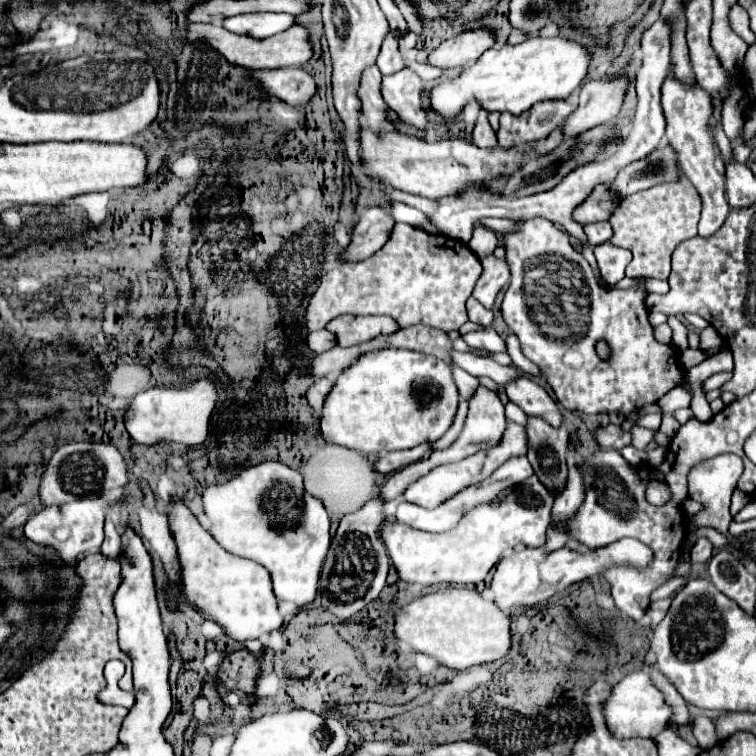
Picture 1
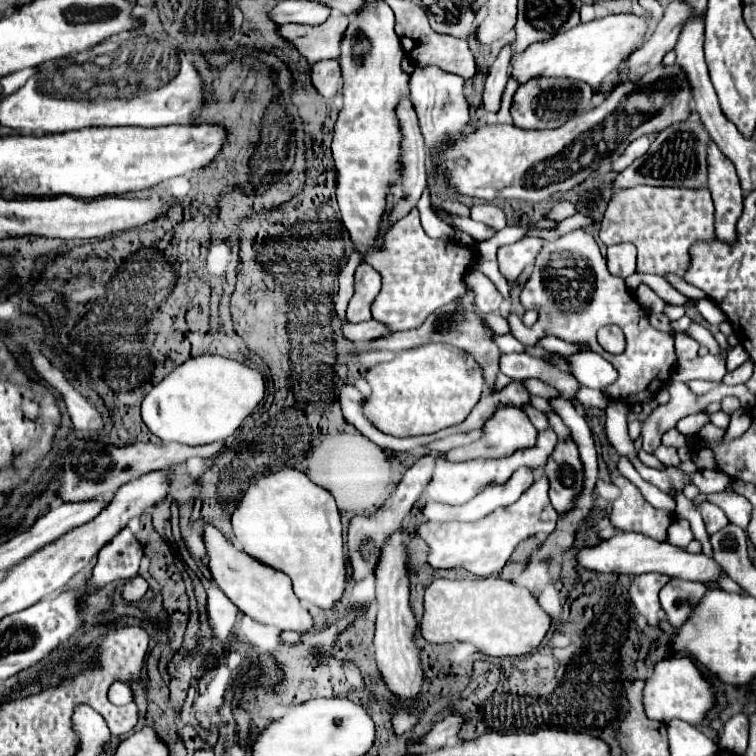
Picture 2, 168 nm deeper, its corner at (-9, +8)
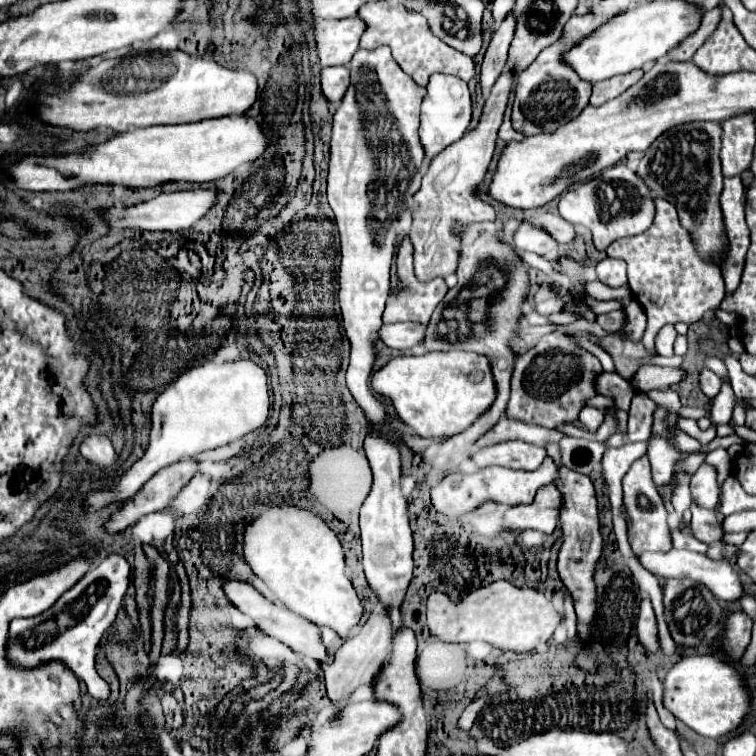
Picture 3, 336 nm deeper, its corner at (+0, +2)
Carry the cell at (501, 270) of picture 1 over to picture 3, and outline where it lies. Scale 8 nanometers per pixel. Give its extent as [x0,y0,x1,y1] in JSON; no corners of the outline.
[515,221,559,255]

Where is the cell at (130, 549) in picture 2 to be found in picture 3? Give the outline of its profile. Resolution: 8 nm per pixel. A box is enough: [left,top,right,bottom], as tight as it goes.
[9,555,129,699]

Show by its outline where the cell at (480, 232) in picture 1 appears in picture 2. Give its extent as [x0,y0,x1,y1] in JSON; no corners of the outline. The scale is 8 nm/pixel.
[472,205,506,231]

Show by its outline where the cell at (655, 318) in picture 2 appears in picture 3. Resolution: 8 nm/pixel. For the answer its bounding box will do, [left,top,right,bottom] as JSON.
[704,354,729,379]

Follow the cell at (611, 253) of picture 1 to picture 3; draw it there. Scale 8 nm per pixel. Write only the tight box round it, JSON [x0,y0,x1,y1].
[597,257,627,287]

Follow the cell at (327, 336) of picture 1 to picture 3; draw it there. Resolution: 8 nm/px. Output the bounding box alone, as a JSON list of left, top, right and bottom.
[379,323,425,349]

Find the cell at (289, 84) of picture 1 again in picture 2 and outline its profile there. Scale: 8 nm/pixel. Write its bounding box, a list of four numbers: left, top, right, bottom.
[310,59,342,97]

